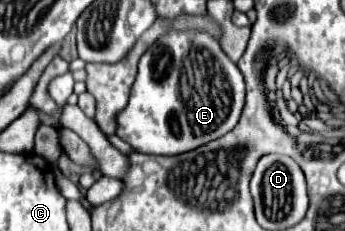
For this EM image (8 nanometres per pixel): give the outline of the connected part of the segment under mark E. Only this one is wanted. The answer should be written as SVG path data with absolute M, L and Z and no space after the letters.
M166 31L140 57L128 105L116 115L116 135L136 151L178 155L234 129L244 107L244 77L238 65L206 31Z

